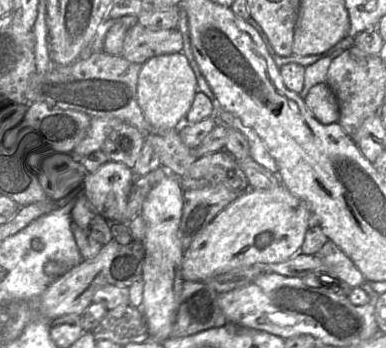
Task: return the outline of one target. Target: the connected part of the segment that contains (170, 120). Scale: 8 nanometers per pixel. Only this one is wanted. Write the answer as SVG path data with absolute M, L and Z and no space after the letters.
M181 52L152 57L141 66L137 83L137 102L146 120L158 129L179 129L196 92L195 74Z

